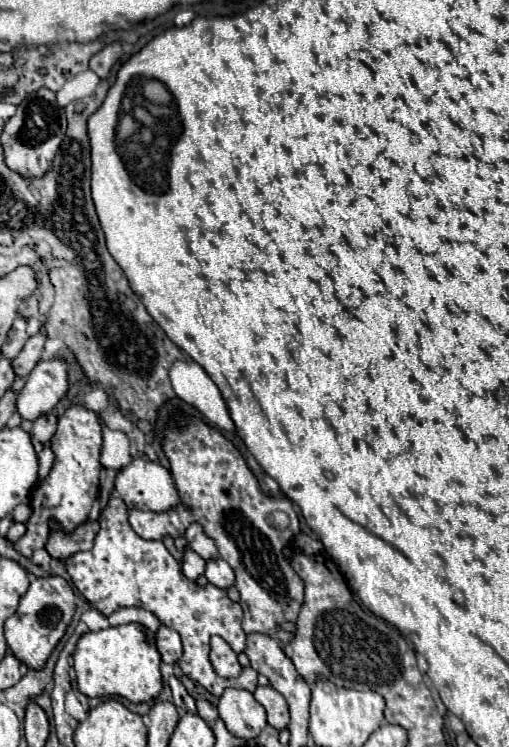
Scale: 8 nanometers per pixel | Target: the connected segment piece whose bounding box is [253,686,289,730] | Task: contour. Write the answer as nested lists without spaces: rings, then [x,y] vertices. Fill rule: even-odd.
[[[259,686],[253,696],[265,706],[267,710],[267,722],[275,730],[283,730],[289,724],[289,710],[285,698],[273,688],[273,686]]]

